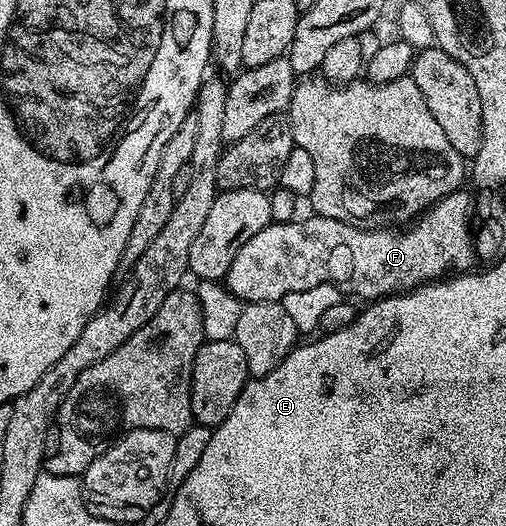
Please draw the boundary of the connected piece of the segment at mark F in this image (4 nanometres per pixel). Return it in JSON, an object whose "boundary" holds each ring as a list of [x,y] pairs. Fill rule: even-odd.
{"boundary":[[[466,191],[444,195],[405,227],[359,227],[327,217],[309,216],[303,221],[295,219],[265,225],[252,235],[252,239],[248,239],[248,243],[244,243],[244,247],[240,247],[240,251],[236,251],[236,259],[232,259],[232,267],[228,267],[224,278],[224,285],[231,295],[242,303],[281,302],[282,297],[289,293],[308,291],[321,285],[337,285],[343,294],[355,293],[363,297],[363,302],[369,303],[382,297],[394,297],[397,293],[408,293],[419,285],[429,285],[431,281],[445,278],[451,270],[461,275],[475,268],[472,229],[470,233],[470,197]]]}

